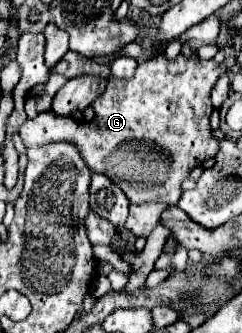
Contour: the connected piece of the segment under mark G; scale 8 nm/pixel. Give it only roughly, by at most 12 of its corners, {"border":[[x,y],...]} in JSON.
{"border":[[224,63],[108,79],[94,121],[42,111],[26,147],[74,145],[132,205],[176,205],[212,159]]}

